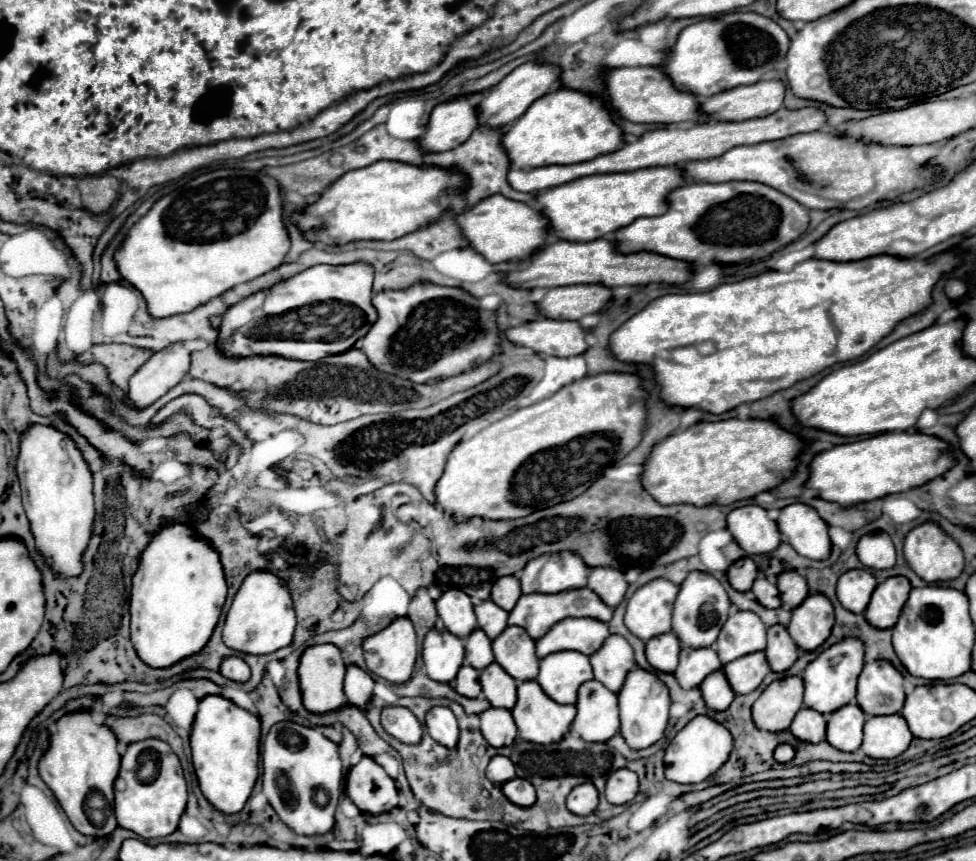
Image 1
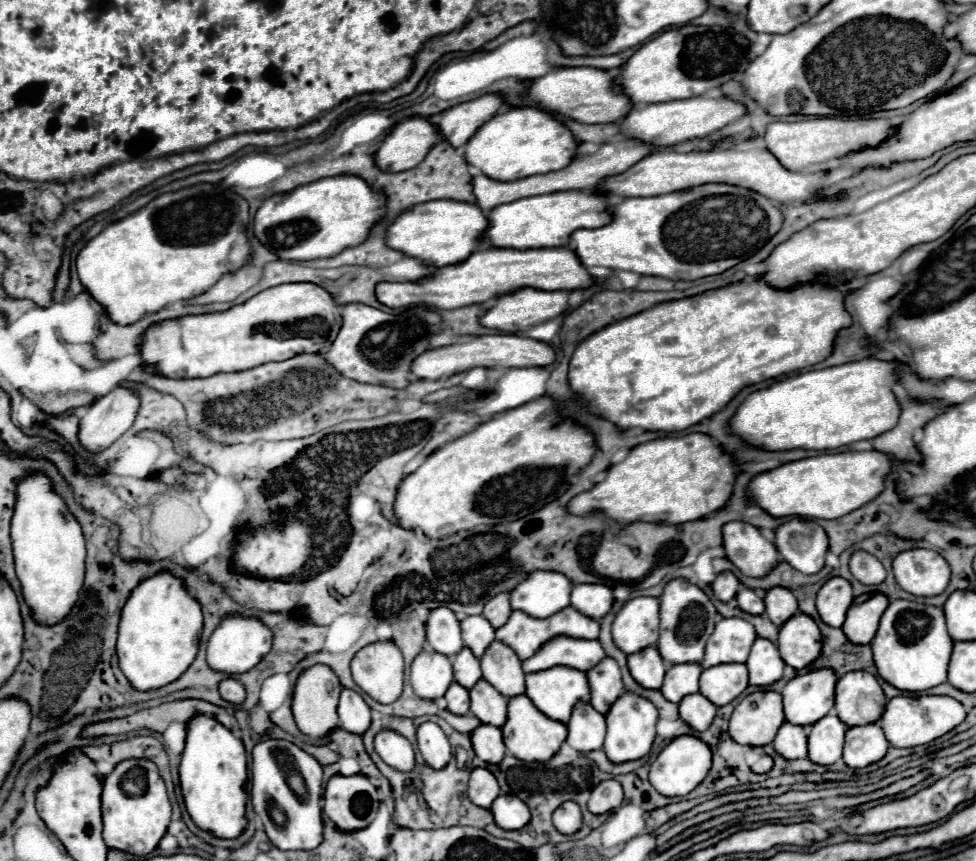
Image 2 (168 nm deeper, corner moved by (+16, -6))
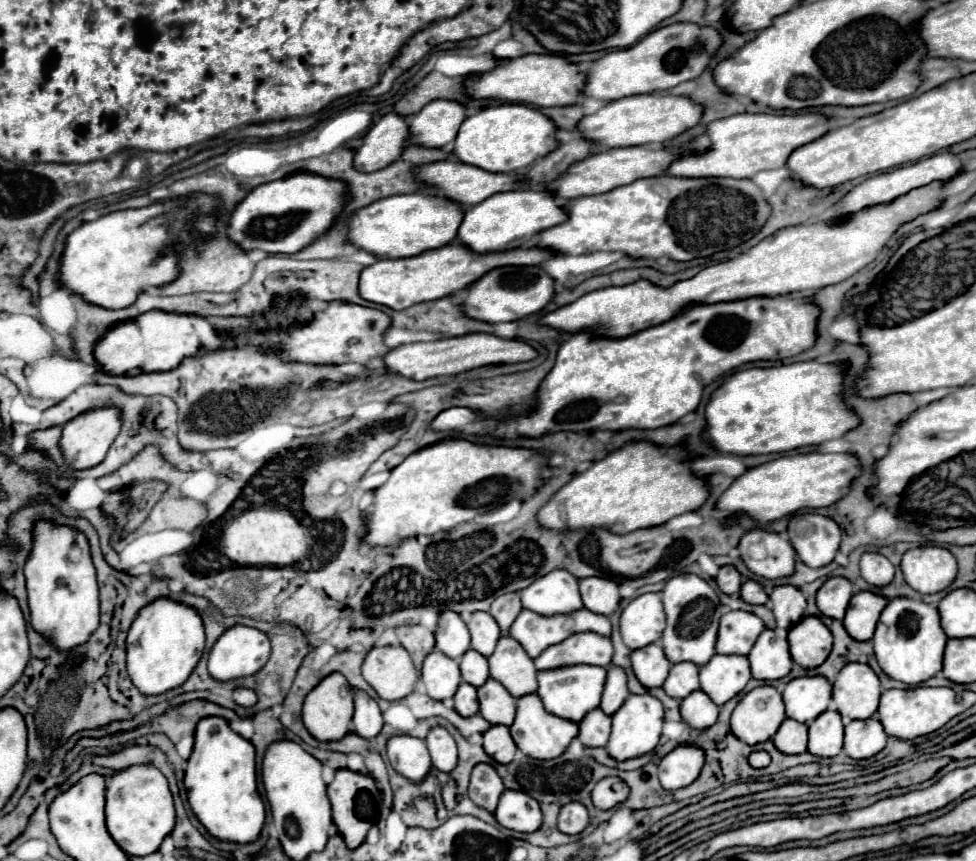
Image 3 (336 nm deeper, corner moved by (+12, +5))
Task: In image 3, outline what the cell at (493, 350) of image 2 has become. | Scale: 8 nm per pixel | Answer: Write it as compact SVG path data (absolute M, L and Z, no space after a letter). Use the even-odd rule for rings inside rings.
M466 333L460 337L436 339L430 343L410 343L400 345L386 353L384 363L392 373L404 375L408 379L428 379L438 375L456 375L468 369L476 369L482 365L504 365L504 363L520 363L538 357L538 351L520 339L504 339L490 333Z

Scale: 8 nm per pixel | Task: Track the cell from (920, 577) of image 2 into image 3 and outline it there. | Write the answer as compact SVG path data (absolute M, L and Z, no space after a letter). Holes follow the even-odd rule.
M938 545L908 549L902 555L900 567L906 583L922 595L946 589L956 577L954 555Z

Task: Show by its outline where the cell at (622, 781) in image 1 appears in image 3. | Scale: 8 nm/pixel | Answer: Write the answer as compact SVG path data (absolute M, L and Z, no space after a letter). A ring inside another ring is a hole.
M604 777L592 791L592 803L598 809L612 809L628 797L628 785L620 777Z

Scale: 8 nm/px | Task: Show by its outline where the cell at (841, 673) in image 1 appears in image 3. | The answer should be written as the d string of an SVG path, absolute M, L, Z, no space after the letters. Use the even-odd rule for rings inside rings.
M822 675L798 677L786 685L782 697L786 703L786 717L810 723L830 707L832 683Z

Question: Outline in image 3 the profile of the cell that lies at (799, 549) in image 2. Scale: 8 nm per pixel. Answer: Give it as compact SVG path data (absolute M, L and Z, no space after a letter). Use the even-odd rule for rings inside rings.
M800 513L790 517L786 533L798 559L808 567L828 565L842 539L840 527L830 517L818 513Z

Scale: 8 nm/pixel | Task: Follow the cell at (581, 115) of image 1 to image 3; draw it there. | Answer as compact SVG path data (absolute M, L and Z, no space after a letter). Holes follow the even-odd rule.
M502 103L486 107L480 113L468 117L456 137L454 155L462 163L476 165L492 173L512 173L528 167L538 157L546 157L556 149L556 123L546 117L540 109L528 107L524 103Z

